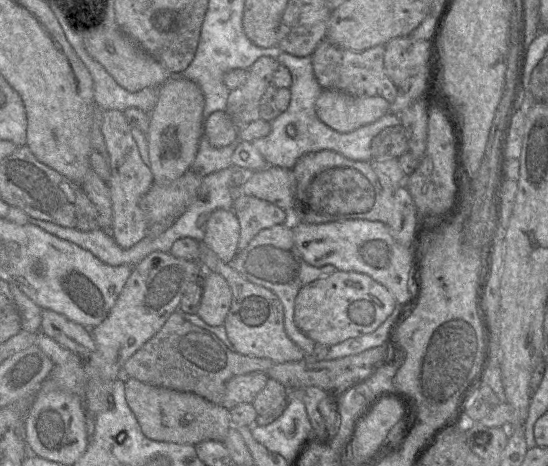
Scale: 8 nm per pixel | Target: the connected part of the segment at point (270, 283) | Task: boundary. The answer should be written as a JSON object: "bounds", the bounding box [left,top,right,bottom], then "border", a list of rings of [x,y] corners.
{"bounds":[229,221,337,355],"border":[[[291,221],[261,230],[243,250],[236,253],[229,265],[244,278],[270,290],[280,299],[284,308],[286,334],[305,355],[310,355],[316,343],[296,326],[294,322],[294,302],[302,287],[321,277],[327,277],[337,270],[331,265],[314,267],[307,264],[294,244],[292,227],[293,222]]]}

